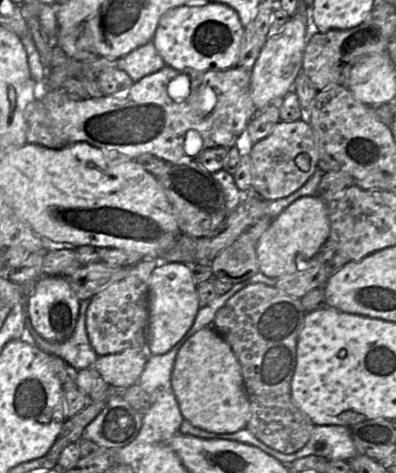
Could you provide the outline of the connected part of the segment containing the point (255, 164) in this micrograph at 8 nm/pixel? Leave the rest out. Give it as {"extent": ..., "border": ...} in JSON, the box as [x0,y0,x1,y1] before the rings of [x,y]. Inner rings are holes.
{"extent":[252,116,319,200],"border":[[[307,116],[293,121],[280,121],[264,139],[254,143],[252,158],[252,190],[266,200],[284,198],[300,189],[319,168],[317,140]]]}

